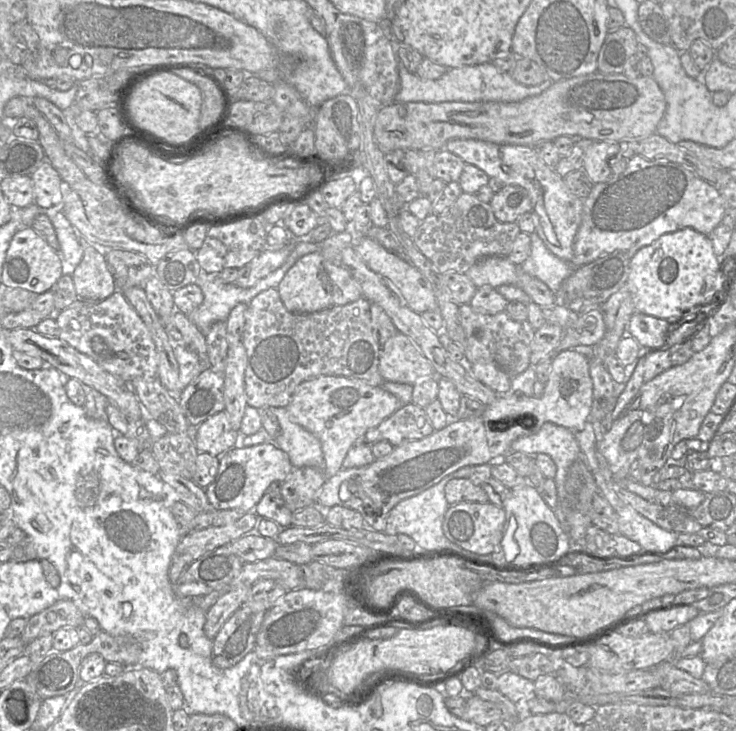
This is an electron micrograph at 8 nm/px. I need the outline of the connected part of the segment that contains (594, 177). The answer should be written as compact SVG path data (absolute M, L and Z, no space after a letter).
M593 142L584 157L583 170L595 184L607 182L612 177L609 160L619 154L618 142Z

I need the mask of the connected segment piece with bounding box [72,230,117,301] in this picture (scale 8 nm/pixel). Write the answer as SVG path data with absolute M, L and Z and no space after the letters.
M75 230L83 248L83 258L72 274L76 293L80 300L102 301L117 291L114 277L109 270L105 255Z

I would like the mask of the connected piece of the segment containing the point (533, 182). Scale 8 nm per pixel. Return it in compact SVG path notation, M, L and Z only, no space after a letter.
M451 139L444 149L459 156L466 164L478 167L489 178L495 178L505 185L524 188L531 199L532 211L539 217L535 232L554 255L570 263L574 239L582 219L583 200L570 191L555 167L544 163L532 146L496 144L476 139Z

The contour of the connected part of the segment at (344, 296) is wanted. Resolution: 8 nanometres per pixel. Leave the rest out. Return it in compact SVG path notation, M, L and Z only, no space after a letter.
M320 251L299 258L277 286L287 310L295 313L312 313L337 305L345 305L363 297L359 283L347 268L326 259Z

